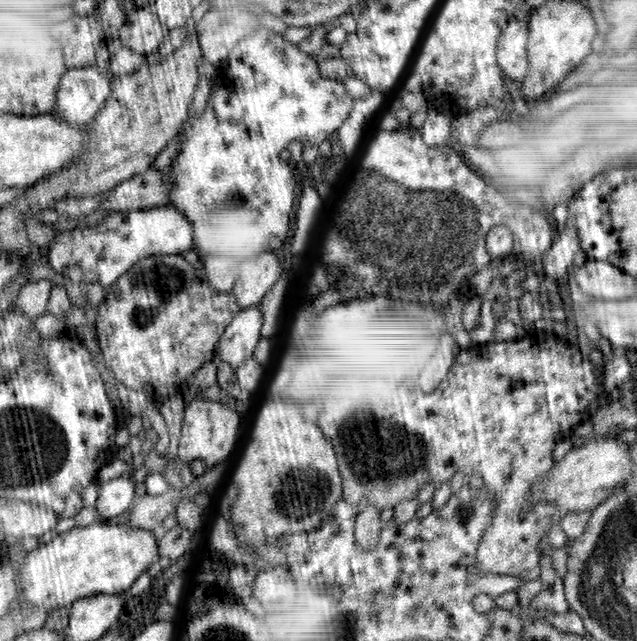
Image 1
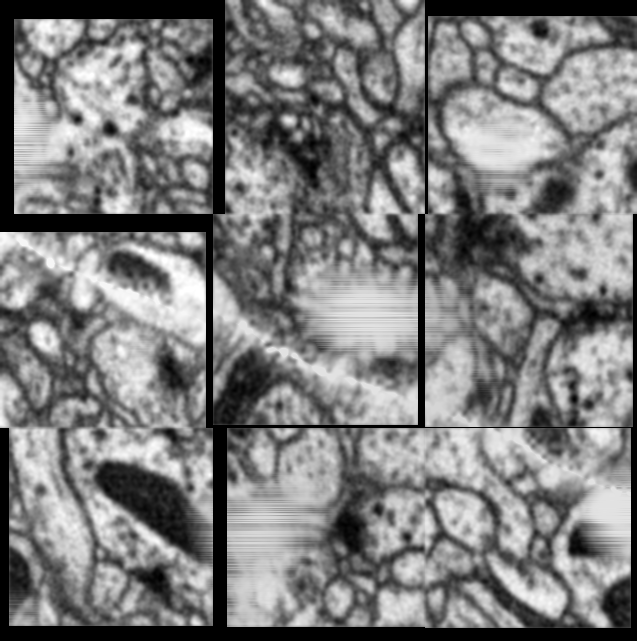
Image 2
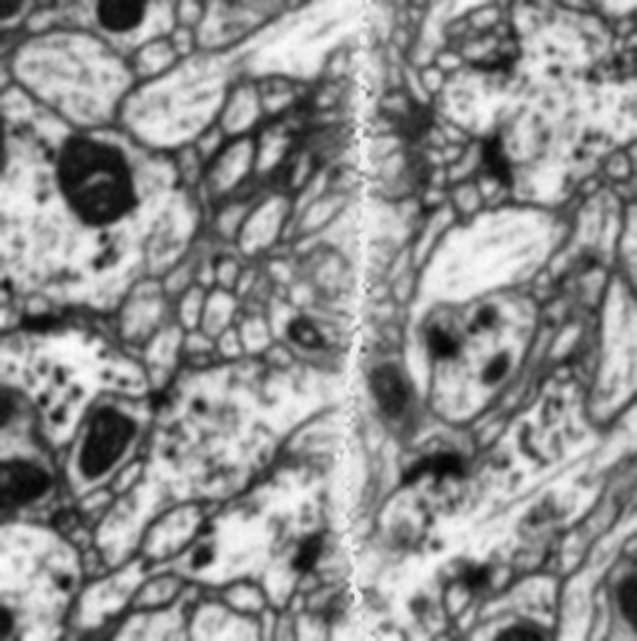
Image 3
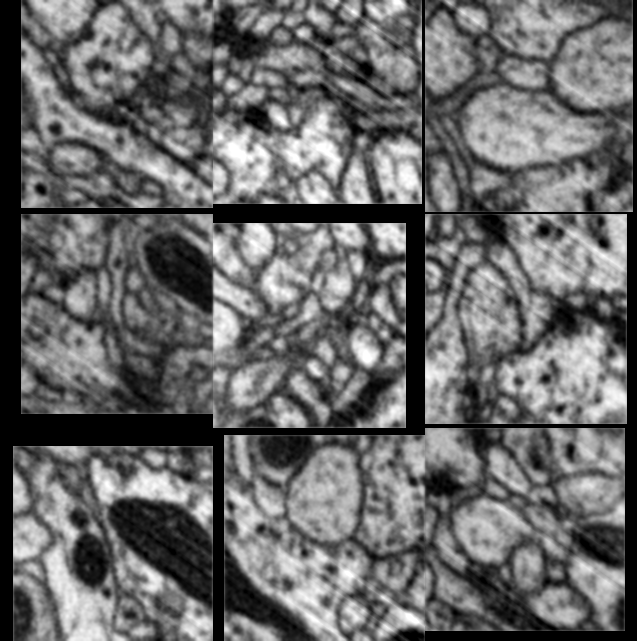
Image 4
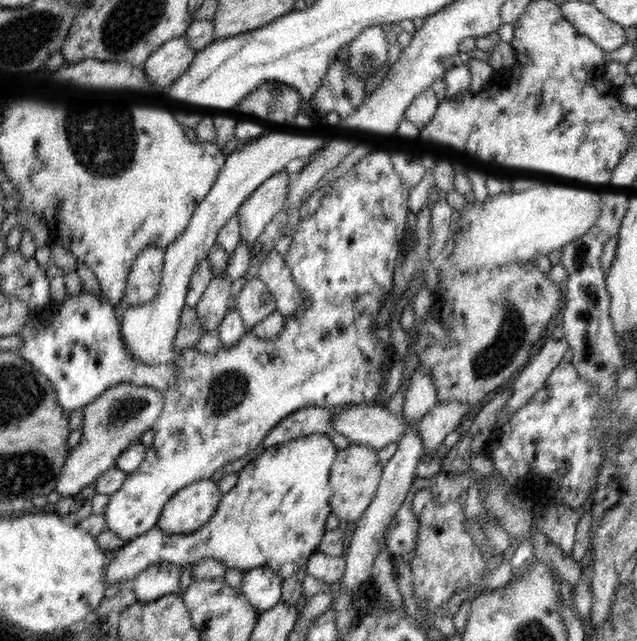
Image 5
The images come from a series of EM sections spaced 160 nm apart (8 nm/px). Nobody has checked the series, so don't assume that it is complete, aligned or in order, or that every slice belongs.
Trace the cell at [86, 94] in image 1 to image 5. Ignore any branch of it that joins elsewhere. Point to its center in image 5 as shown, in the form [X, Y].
[167, 63]

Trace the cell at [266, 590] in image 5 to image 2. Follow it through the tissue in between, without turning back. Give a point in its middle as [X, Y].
[418, 568]

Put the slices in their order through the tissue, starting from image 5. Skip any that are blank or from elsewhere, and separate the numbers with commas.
5, 3, 2, 4, 1

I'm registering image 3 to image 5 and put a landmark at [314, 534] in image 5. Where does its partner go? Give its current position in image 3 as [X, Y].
[315, 549]

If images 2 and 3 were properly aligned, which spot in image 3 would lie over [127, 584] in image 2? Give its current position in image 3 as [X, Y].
[509, 597]

